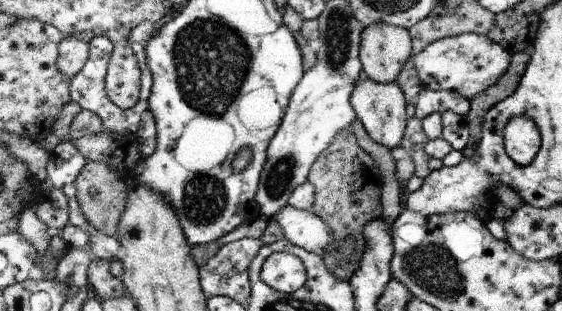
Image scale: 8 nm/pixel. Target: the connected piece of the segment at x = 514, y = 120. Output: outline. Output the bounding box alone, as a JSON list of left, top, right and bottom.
[503,117,541,166]

